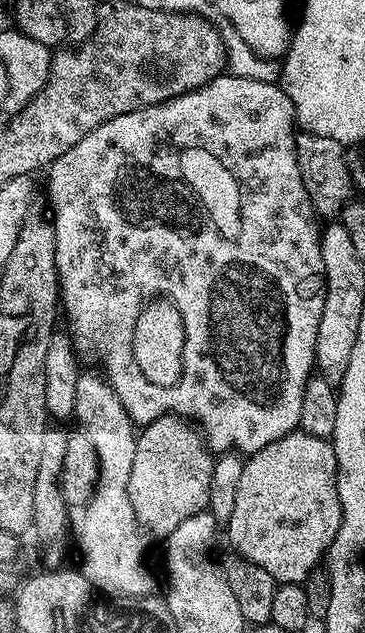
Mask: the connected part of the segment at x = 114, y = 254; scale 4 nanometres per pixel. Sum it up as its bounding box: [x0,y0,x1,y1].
[46,74,326,454]

